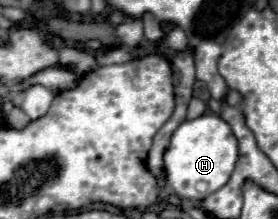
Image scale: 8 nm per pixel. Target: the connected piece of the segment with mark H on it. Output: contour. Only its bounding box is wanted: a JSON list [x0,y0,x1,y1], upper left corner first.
[164,113,238,201]

